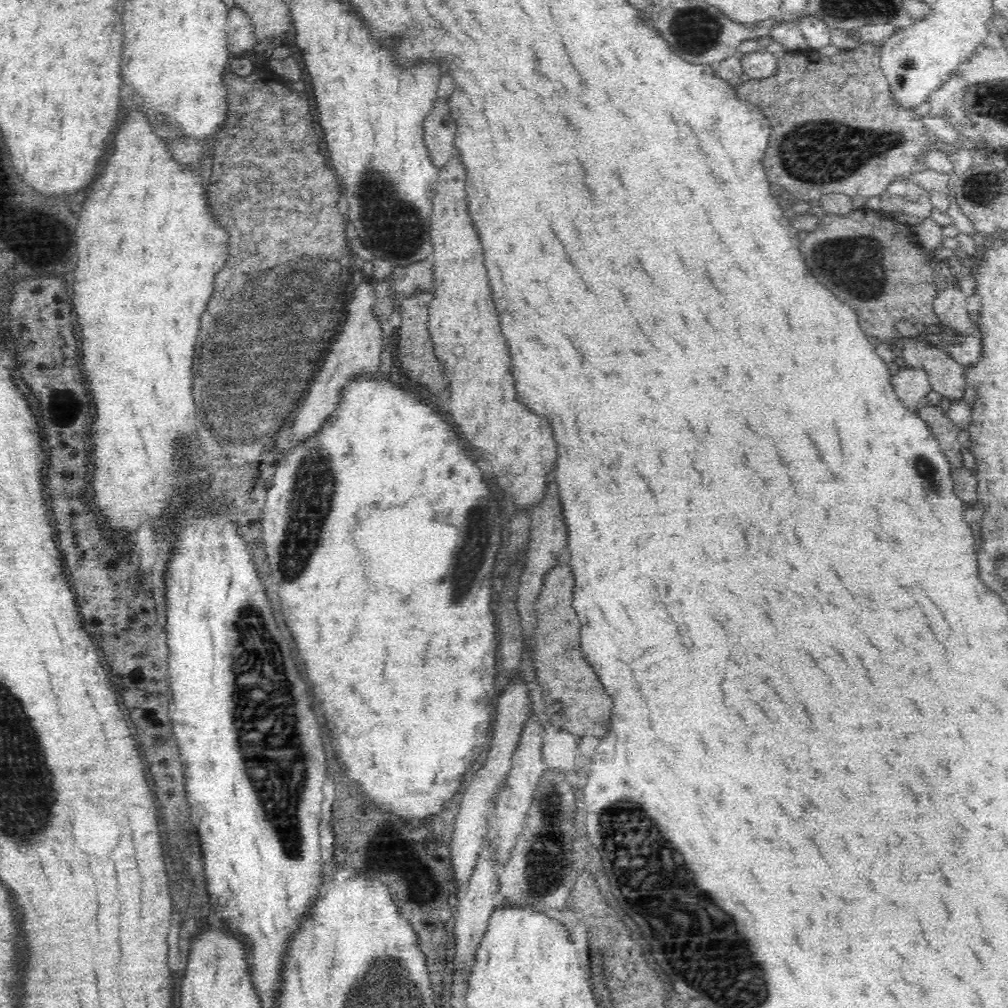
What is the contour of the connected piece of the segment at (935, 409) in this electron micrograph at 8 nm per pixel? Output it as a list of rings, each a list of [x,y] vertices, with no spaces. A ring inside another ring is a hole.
[[[924,403],[915,413],[926,422],[927,428],[937,439],[942,453],[948,456],[948,460],[958,462],[960,460],[959,428],[953,420],[938,405],[930,406]]]

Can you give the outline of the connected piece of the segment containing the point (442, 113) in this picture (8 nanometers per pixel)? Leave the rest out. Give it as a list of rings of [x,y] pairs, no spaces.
[[[440,82],[434,110],[426,116],[424,122],[424,144],[428,148],[432,164],[439,170],[450,162],[454,154],[454,146],[450,146],[454,138],[454,122],[450,122],[450,114],[446,114],[448,92],[450,92],[450,82]]]

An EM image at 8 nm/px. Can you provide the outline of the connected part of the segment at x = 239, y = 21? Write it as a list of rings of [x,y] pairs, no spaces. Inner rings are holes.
[[[234,6],[227,16],[227,50],[234,57],[246,57],[258,43],[254,36],[254,27],[243,10]]]

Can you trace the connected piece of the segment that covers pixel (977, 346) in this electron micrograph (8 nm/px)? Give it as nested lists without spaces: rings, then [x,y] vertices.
[[[942,328],[937,332],[938,339],[944,338],[950,346],[948,354],[963,366],[970,366],[982,358],[982,339],[979,334],[956,336]]]

